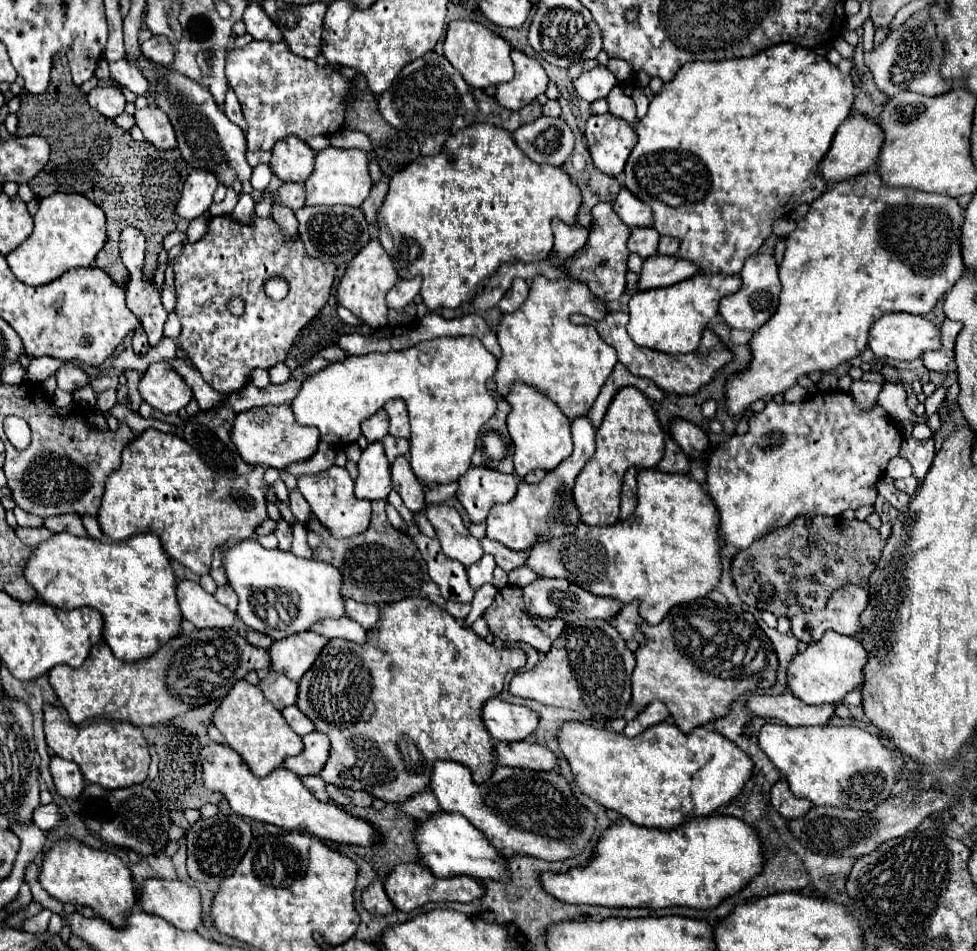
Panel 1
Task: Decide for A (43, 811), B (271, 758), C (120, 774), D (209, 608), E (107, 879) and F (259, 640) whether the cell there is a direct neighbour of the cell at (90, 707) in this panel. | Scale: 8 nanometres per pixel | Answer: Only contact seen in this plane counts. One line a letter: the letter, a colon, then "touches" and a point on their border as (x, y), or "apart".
A: apart
B: touches (231, 688)
C: touches (98, 717)
D: touches (215, 627)
E: apart
F: touches (255, 646)

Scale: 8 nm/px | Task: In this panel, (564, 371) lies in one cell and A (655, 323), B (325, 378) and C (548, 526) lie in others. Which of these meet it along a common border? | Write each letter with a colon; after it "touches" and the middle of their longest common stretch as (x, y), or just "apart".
A: apart
B: touches (496, 368)
C: touches (579, 415)

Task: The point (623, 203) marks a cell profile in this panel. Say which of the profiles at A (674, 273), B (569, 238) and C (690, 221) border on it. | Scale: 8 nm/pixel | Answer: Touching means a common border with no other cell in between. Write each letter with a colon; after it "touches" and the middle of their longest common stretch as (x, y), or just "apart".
A: apart
B: apart
C: touches (640, 200)

